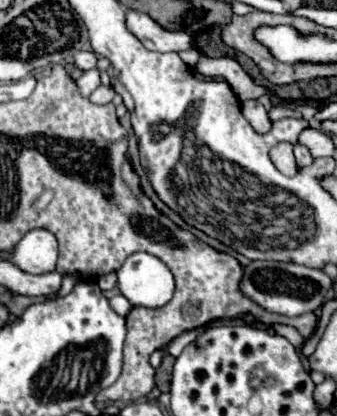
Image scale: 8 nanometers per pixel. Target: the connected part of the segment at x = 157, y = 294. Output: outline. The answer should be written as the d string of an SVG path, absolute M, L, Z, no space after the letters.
M134 253L118 269L118 287L132 305L162 307L174 295L174 277L158 257Z

